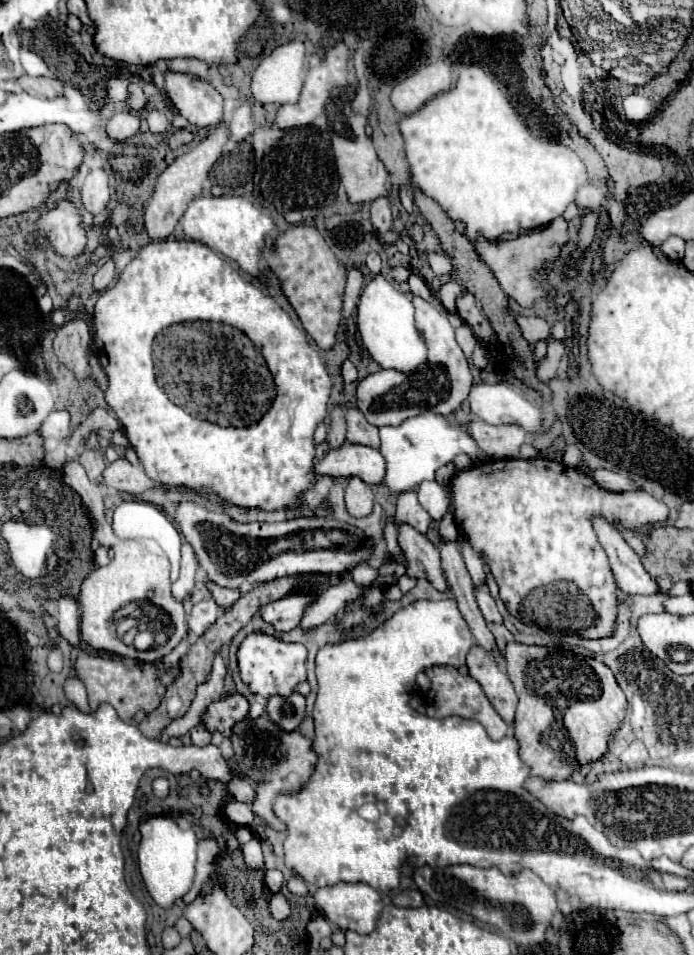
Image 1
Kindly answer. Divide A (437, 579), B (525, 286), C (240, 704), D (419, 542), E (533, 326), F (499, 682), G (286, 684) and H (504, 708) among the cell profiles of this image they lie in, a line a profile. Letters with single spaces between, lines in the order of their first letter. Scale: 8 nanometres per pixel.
A D
B
C
E
F H
G

